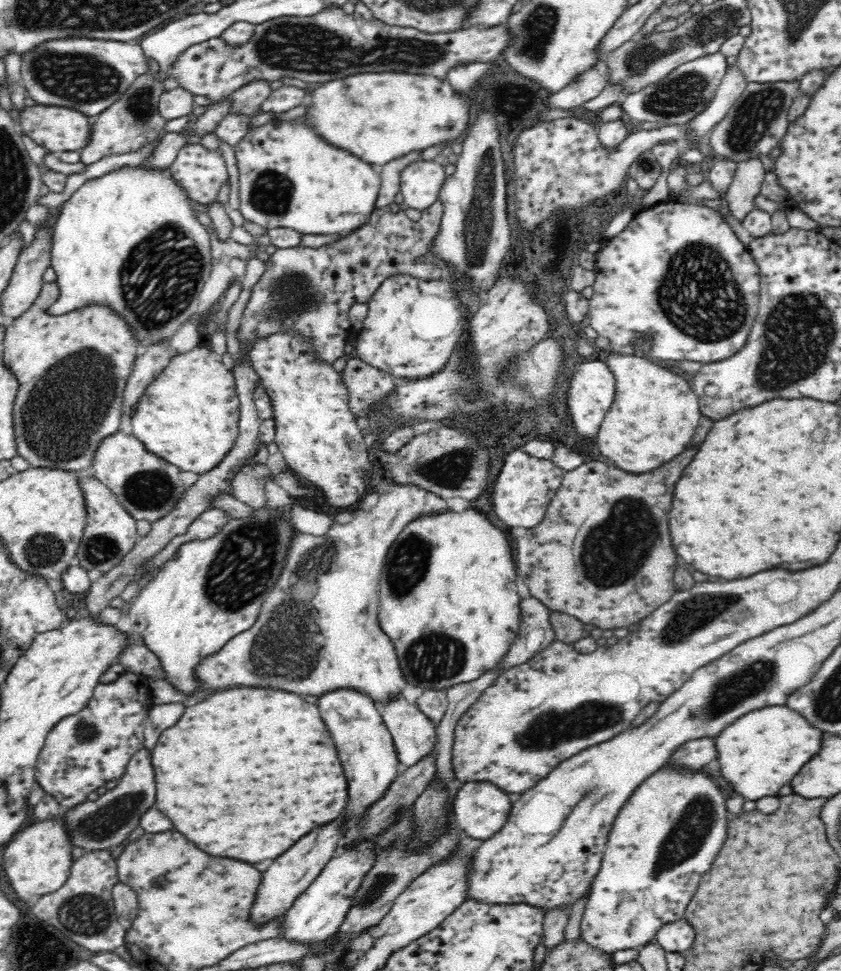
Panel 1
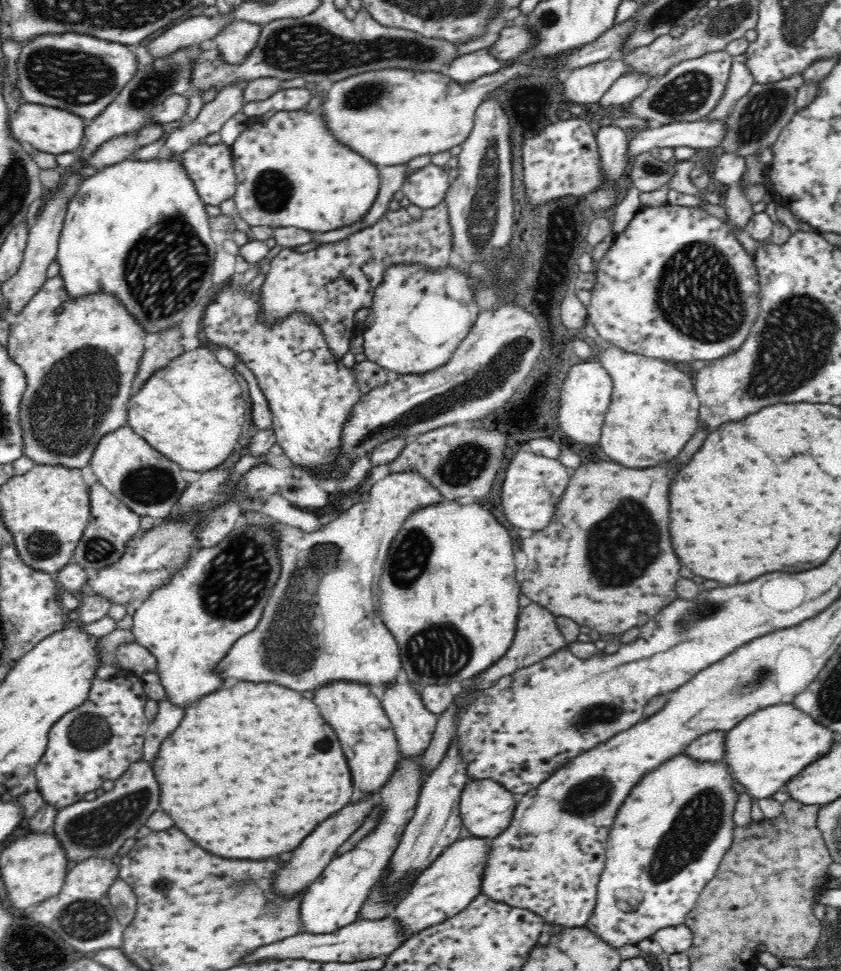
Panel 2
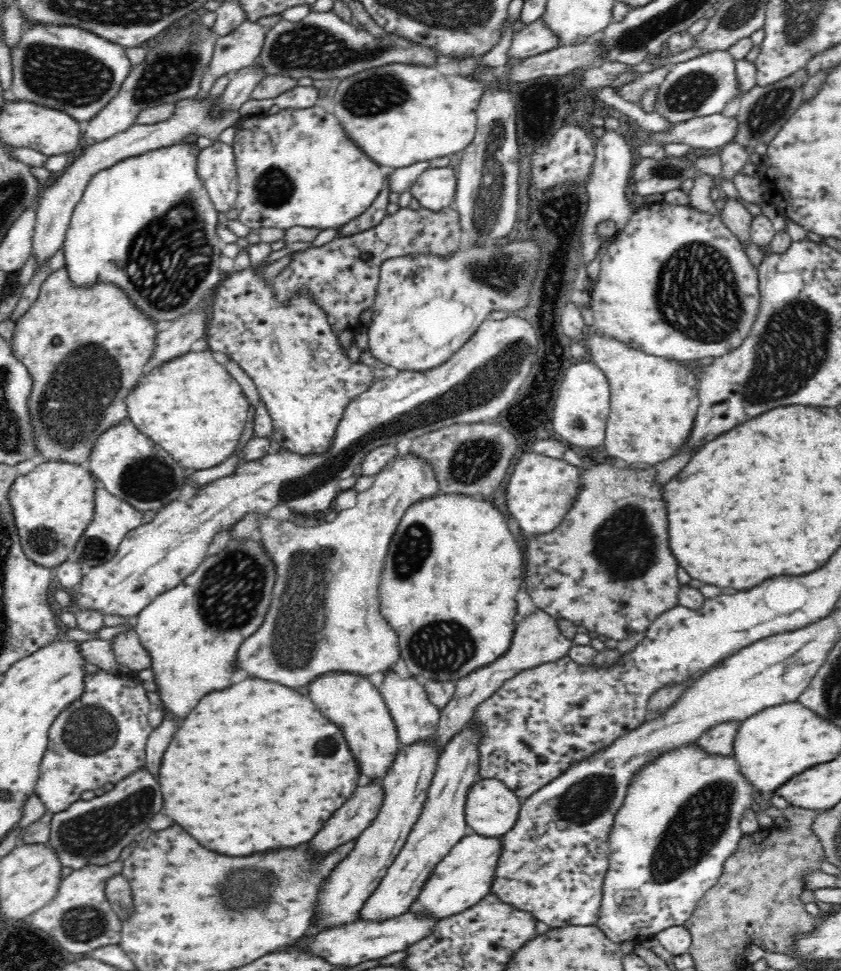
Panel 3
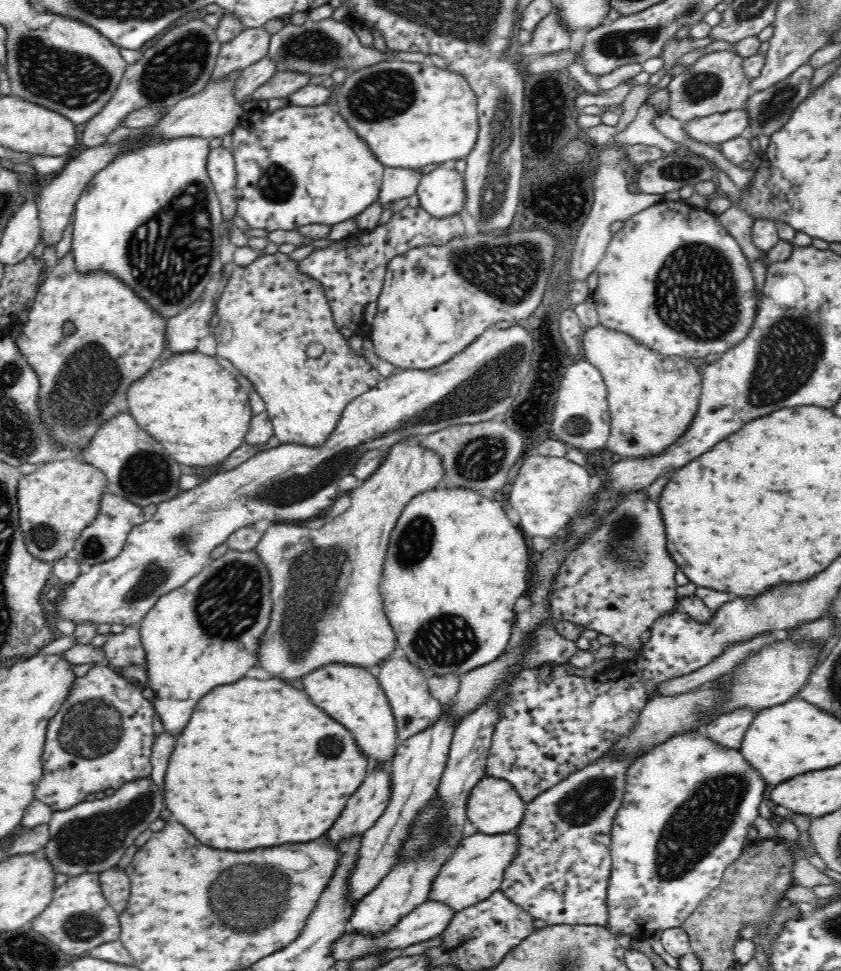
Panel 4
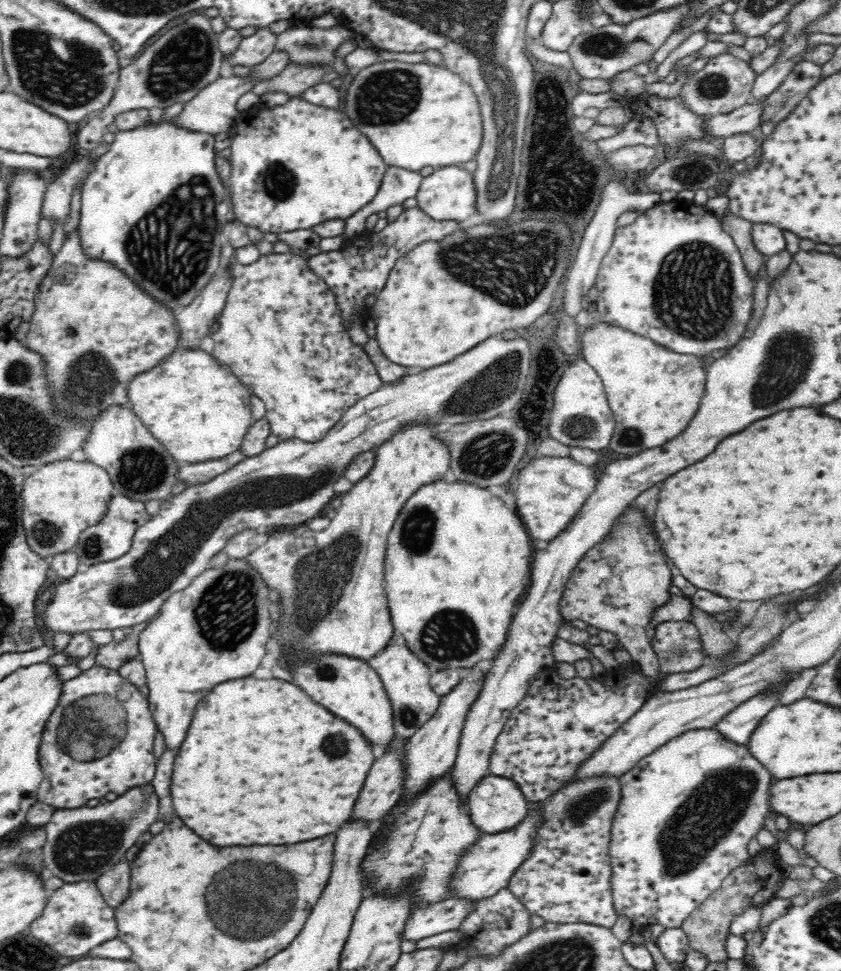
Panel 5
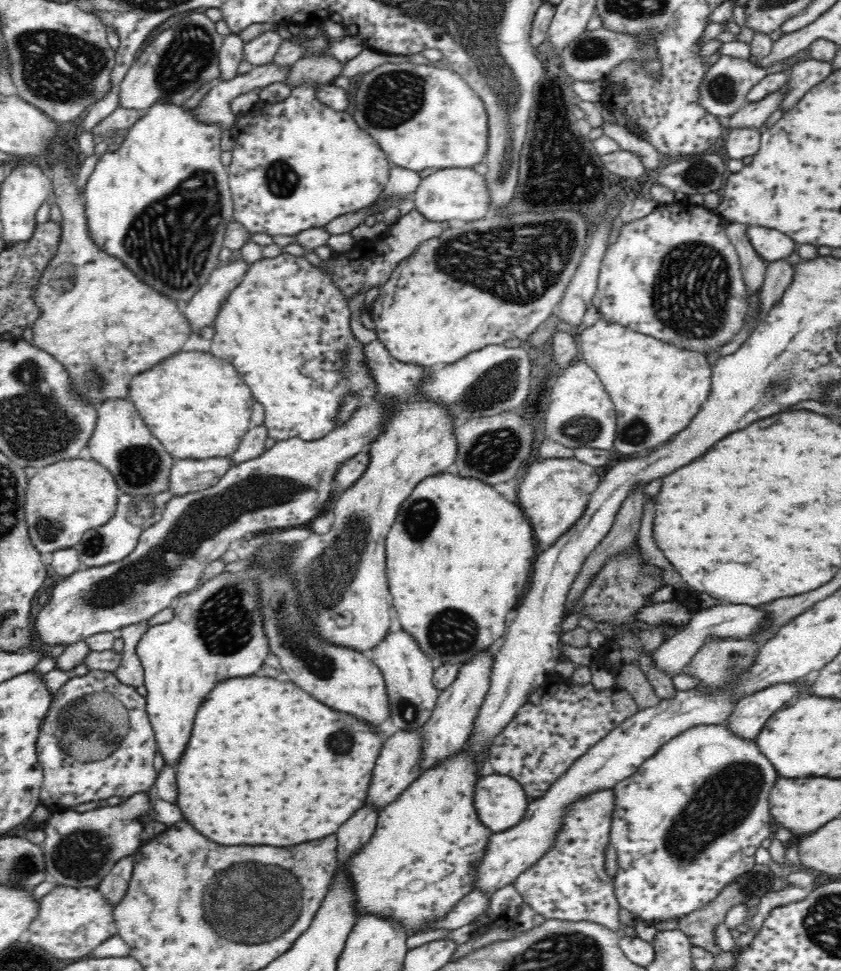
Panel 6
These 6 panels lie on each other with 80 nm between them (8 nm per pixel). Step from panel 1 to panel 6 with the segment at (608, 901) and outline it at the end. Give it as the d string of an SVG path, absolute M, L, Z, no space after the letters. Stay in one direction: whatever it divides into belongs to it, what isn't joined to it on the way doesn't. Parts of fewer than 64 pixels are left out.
M698 724L684 730L663 744L650 758L644 761L640 768L632 776L620 781L614 791L614 810L610 826L609 844L616 850L618 859L618 870L615 876L615 895L617 896L621 908L629 910L636 920L656 923L670 918L681 918L698 910L703 904L712 902L719 897L720 891L734 881L739 881L752 874L754 868L756 849L762 845L763 841L774 838L775 828L770 820L769 796L772 787L780 776L776 774L774 766L766 762L758 748L757 741L742 738L732 732L729 727L723 724Z

